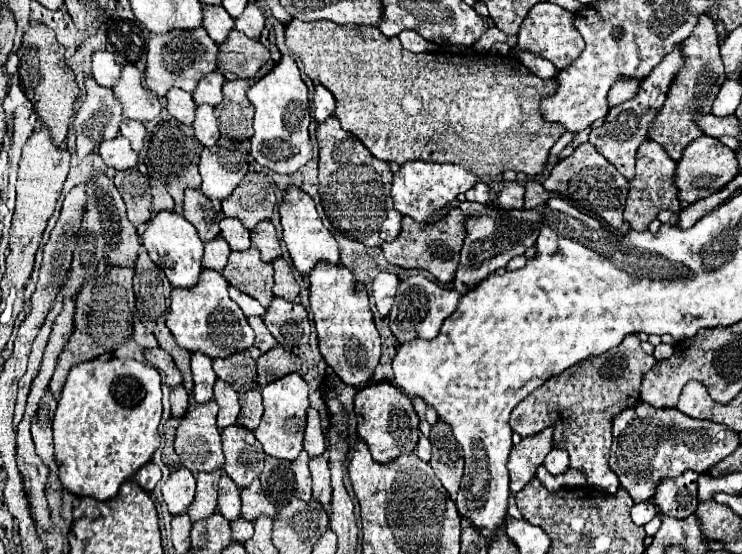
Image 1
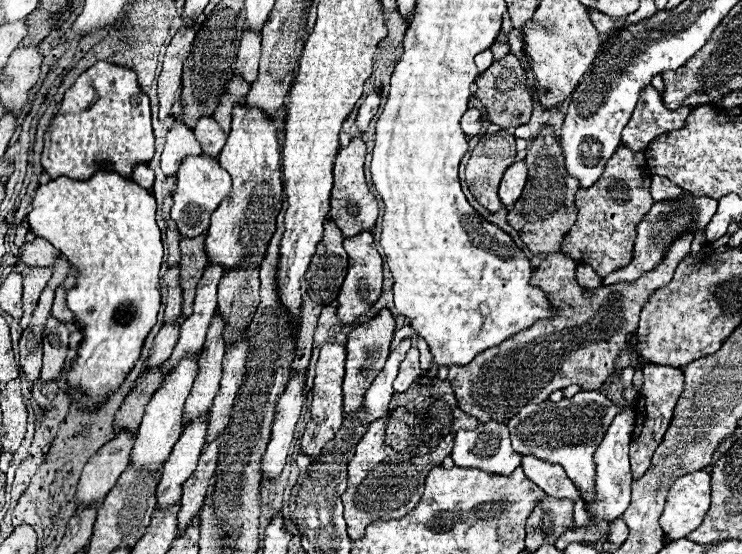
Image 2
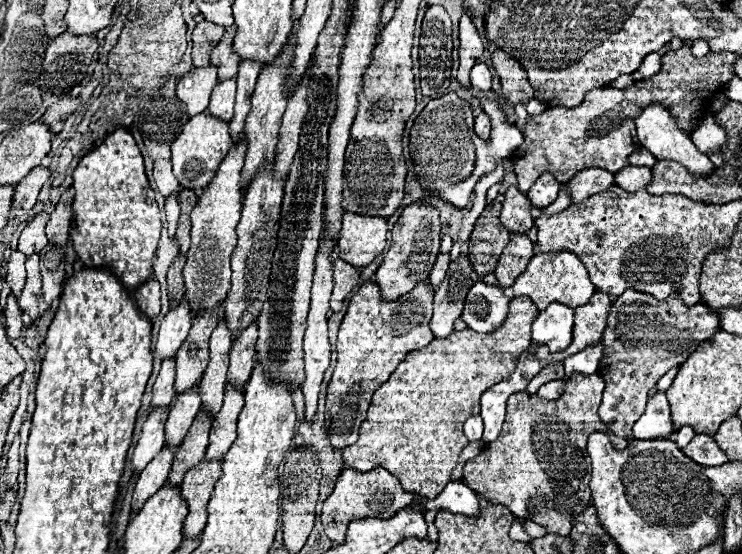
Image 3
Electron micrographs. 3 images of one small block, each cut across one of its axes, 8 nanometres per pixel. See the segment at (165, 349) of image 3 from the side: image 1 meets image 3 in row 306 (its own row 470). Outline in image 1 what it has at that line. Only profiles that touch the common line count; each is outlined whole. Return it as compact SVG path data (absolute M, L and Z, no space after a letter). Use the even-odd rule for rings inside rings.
M180 466L168 476L168 480L162 486L162 496L172 516L184 514L188 510L190 502L194 500L194 486L196 486L194 474L184 466Z

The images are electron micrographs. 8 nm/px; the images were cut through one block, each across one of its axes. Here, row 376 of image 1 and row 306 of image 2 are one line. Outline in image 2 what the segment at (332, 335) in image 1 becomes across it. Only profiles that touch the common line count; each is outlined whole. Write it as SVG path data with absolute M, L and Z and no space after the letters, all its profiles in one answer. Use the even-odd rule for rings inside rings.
M364 230L352 238L344 238L344 248L348 252L348 274L346 274L346 280L340 288L340 296L338 296L338 304L340 304L338 306L338 318L344 324L354 324L354 322L362 320L364 312L368 312L370 306L380 296L380 290L382 290L382 258L376 250L376 244L374 244L370 230Z

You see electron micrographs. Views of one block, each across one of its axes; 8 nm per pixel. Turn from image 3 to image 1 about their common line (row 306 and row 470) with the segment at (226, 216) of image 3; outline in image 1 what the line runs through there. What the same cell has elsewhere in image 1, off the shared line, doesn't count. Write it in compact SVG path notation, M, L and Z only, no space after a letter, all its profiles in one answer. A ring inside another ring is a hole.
M210 400L206 404L194 404L180 420L176 428L176 454L180 456L182 464L198 474L198 472L214 472L224 466L224 454L222 454L222 442L220 442L220 430L216 426L216 414L218 414L218 404L216 400Z

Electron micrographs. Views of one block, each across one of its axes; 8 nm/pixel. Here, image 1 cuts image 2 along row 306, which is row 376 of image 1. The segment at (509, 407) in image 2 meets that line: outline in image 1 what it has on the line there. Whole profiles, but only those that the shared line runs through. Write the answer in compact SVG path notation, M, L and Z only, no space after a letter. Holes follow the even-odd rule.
M636 334L626 336L624 342L604 356L588 358L568 372L552 376L526 400L522 400L510 418L510 426L522 438L532 436L544 428L554 428L552 448L566 450L570 454L570 466L584 472L590 486L616 494L618 480L616 474L608 468L608 454L612 444L612 418L624 408L640 402L640 382L644 372L648 372L656 360L642 352L640 340Z

